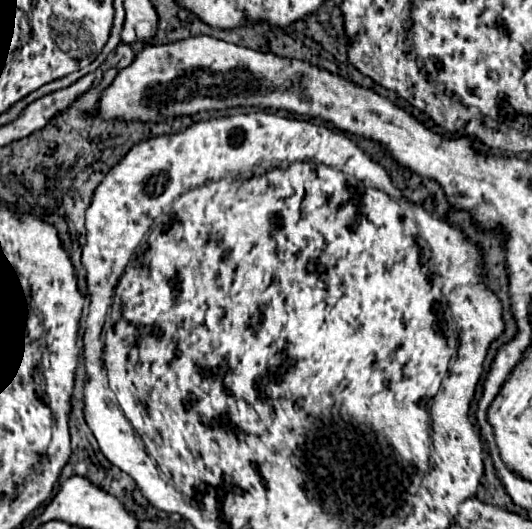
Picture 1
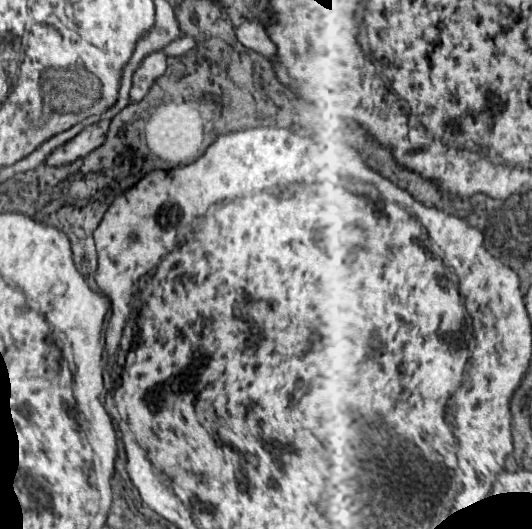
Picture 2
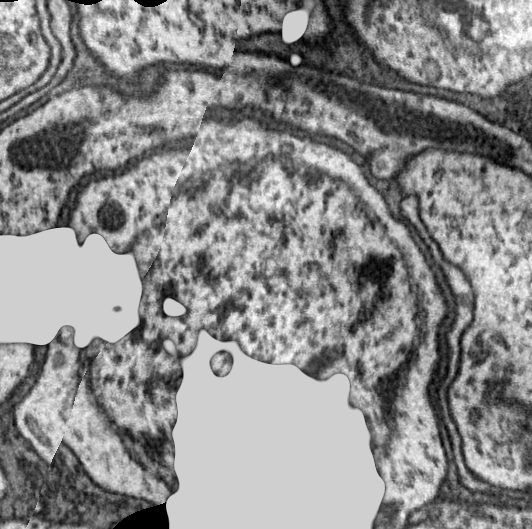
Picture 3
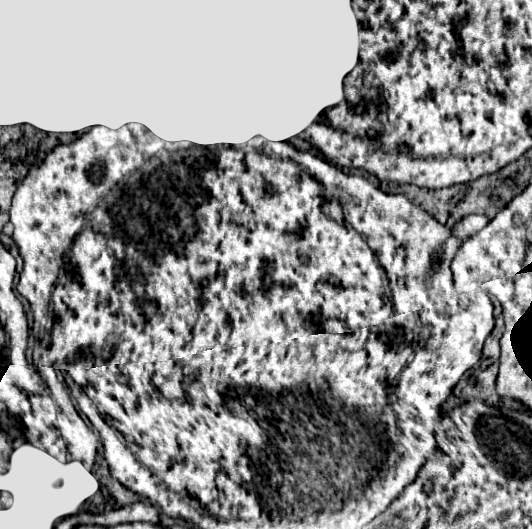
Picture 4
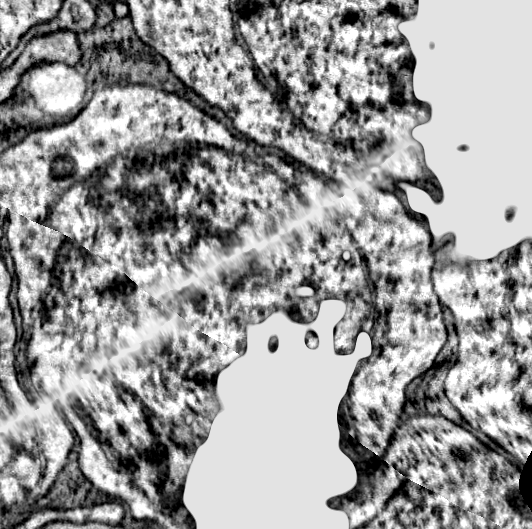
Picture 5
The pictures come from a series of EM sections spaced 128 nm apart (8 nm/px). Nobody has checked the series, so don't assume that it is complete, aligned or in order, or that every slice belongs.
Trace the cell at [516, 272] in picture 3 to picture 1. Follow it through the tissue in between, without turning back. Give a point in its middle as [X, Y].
[524, 417]

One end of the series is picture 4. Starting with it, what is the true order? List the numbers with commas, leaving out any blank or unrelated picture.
4, 5, 2, 1, 3

